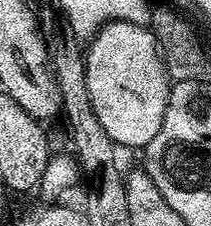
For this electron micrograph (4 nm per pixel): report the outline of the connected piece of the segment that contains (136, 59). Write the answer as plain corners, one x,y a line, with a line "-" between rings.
111,21
98,31
89,45
90,50
87,48
84,56
88,99
92,103
92,111
96,111
100,127
108,131
115,146
127,145
130,149
141,150
148,143
152,143
152,139
156,139
156,131
160,131
160,123
164,123
166,106
172,101
172,82
166,72
166,66
162,64
158,38
145,24
136,21

